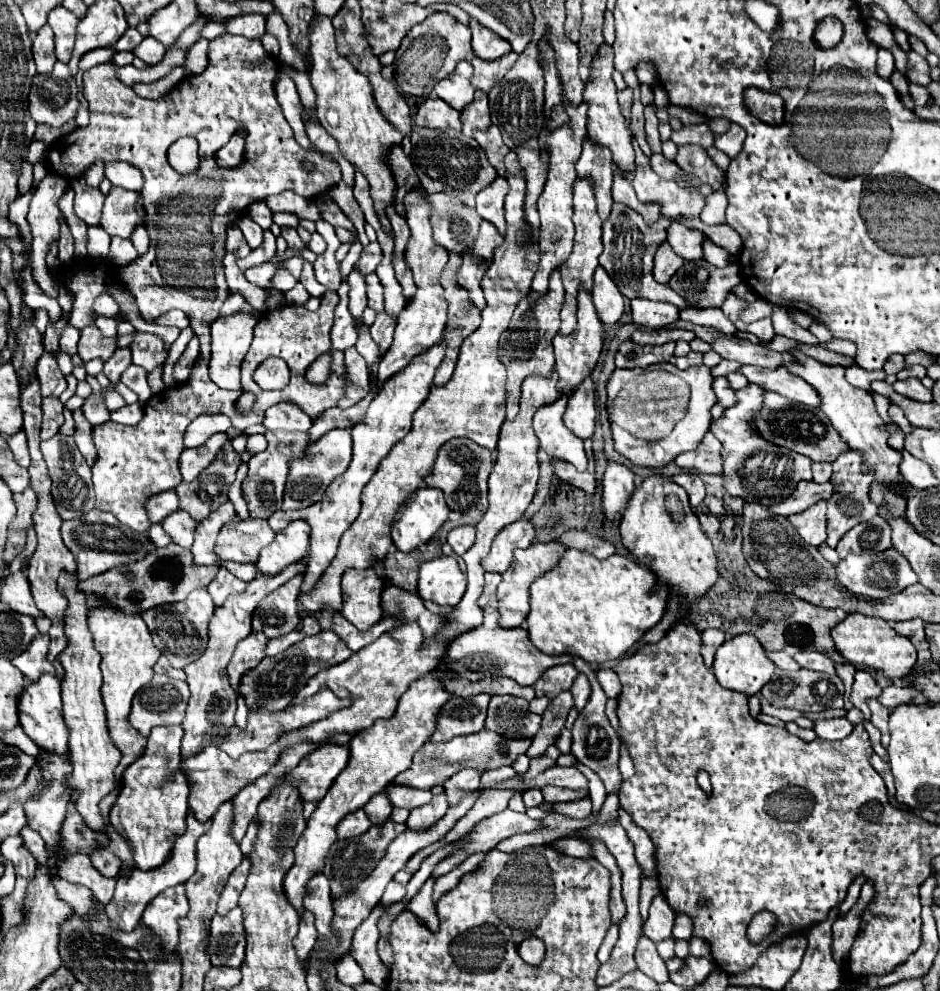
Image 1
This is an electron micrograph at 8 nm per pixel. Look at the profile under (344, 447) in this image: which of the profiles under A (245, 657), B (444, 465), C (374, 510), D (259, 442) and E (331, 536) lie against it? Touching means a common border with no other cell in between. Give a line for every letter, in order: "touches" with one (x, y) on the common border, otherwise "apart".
A: apart
B: apart
C: apart
D: apart
E: touches (331, 482)

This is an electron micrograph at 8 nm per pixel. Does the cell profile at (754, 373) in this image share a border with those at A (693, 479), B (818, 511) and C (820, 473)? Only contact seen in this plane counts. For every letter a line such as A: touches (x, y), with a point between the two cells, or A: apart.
A: apart
B: apart
C: apart

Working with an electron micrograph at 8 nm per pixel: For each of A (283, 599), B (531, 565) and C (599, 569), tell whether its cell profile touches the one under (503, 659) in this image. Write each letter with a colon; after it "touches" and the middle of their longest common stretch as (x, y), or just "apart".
A: apart
B: touches (505, 626)
C: touches (540, 650)

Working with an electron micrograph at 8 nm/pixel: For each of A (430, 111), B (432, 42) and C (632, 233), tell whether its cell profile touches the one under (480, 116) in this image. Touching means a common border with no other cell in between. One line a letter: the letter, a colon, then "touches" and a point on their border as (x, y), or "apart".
A: touches (460, 120)
B: apart
C: apart

